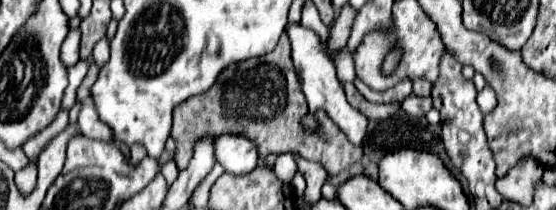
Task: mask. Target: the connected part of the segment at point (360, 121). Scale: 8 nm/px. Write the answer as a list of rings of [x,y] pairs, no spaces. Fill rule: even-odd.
[[[290,25],[288,35],[292,41],[292,61],[294,61],[294,67],[296,67],[296,73],[298,73],[298,79],[300,79],[300,85],[306,95],[310,111],[314,113],[318,109],[324,109],[330,115],[330,119],[346,133],[350,143],[362,147],[362,141],[364,141],[366,129],[368,129],[368,119],[346,101],[344,89],[336,77],[334,63],[324,55],[318,35],[312,29],[306,29],[302,25]]]

